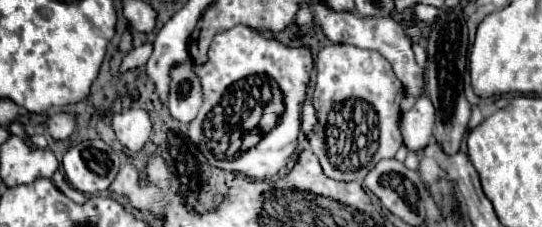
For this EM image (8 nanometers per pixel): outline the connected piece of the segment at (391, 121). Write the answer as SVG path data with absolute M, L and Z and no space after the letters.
M332 44L320 50L314 86L314 108L318 122L312 136L308 136L308 142L328 178L362 182L366 172L380 158L394 158L398 142L402 146L398 128L402 98L404 86L380 52L362 50L350 44Z

